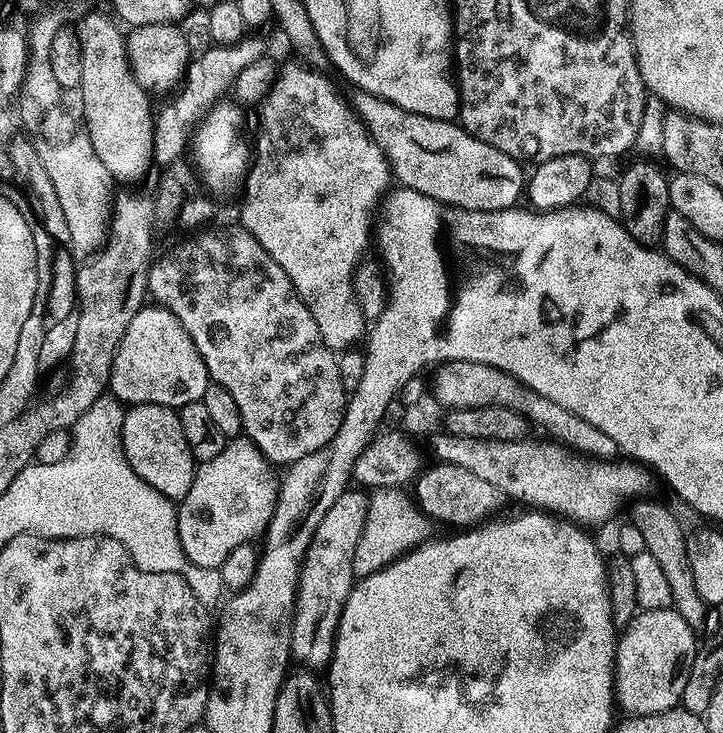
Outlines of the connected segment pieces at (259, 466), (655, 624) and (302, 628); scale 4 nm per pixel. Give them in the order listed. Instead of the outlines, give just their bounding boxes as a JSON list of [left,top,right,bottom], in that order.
[[176,438,280,568],[616,608,697,716],[291,490,370,669]]

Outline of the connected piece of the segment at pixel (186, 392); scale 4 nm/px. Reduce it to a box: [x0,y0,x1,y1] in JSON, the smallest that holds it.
[110,306,210,410]

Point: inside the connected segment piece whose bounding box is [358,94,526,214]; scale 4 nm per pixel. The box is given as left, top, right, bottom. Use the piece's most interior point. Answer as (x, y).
(439, 158)

